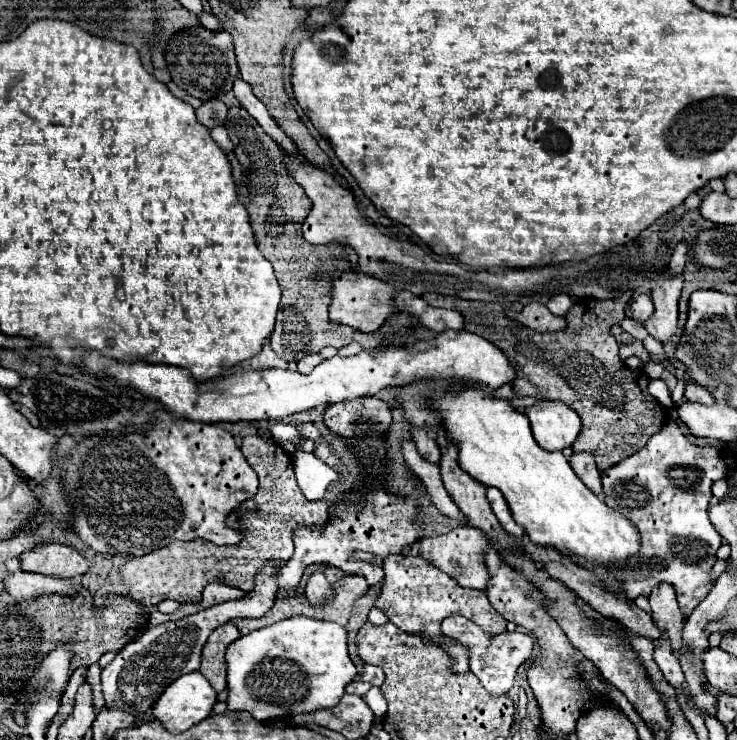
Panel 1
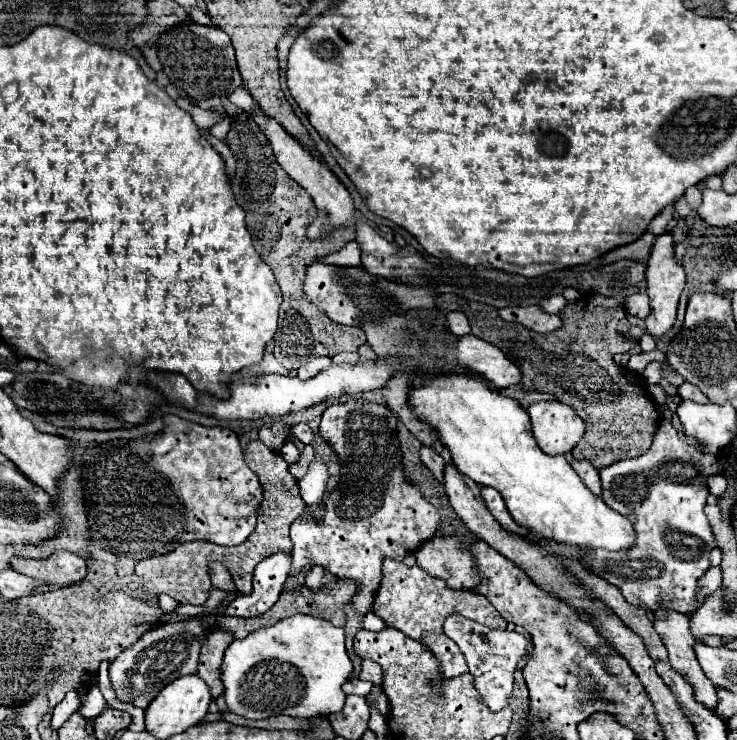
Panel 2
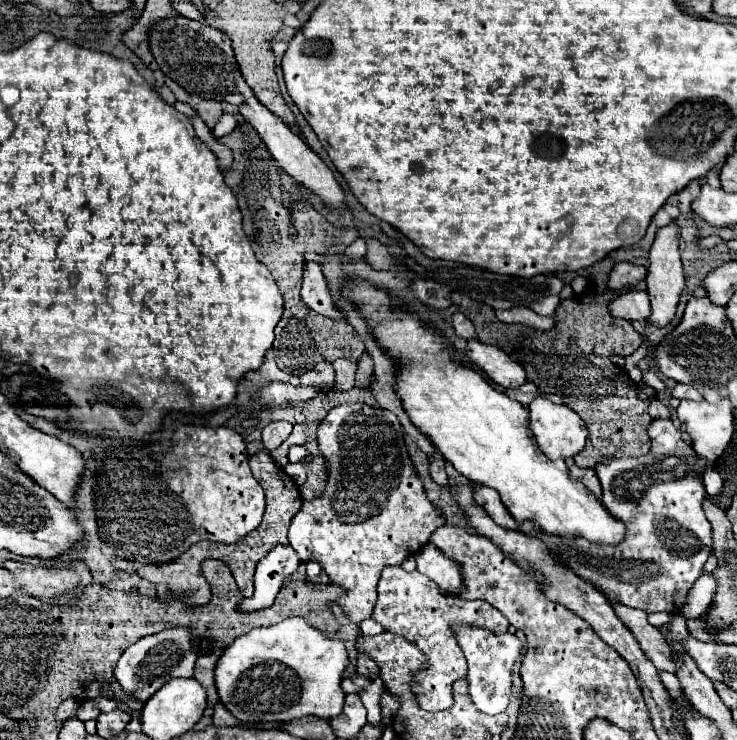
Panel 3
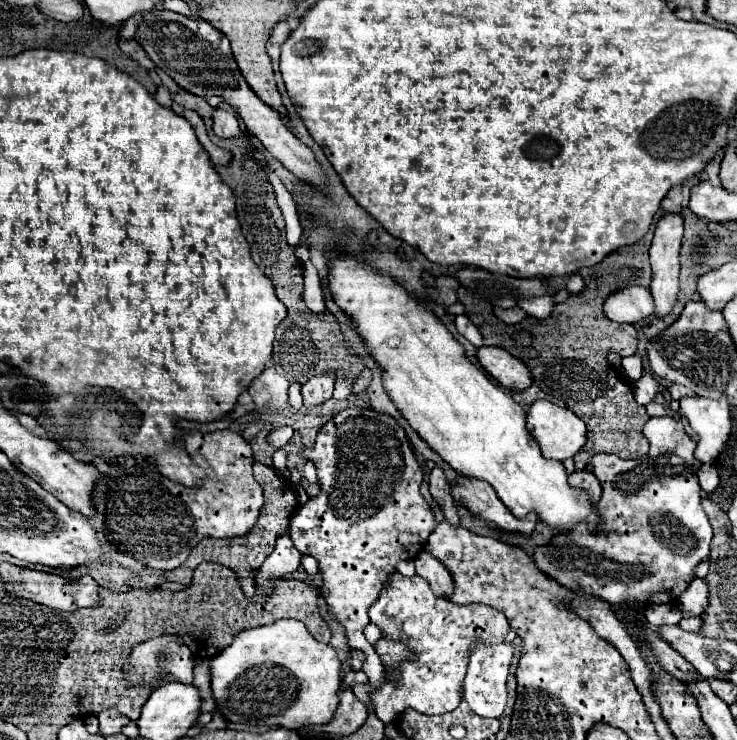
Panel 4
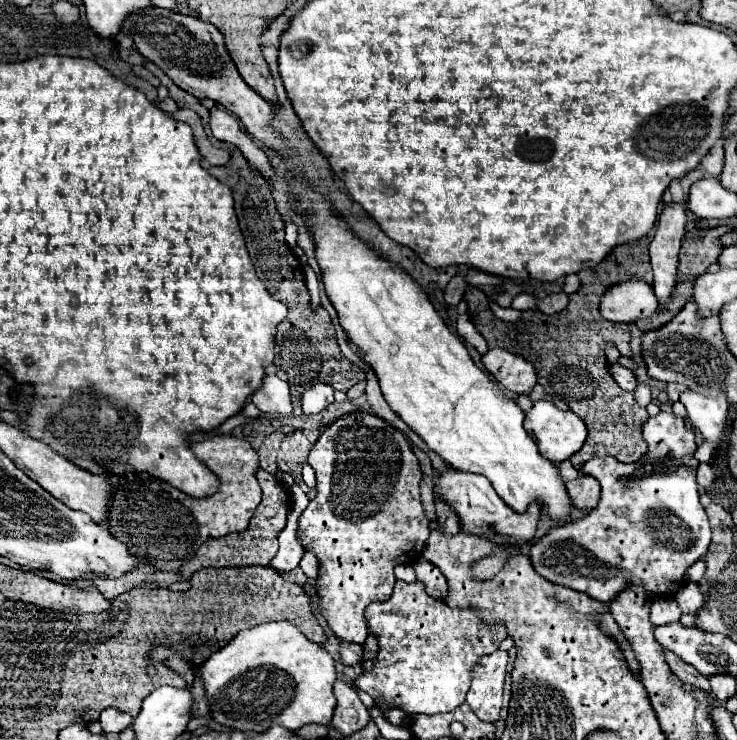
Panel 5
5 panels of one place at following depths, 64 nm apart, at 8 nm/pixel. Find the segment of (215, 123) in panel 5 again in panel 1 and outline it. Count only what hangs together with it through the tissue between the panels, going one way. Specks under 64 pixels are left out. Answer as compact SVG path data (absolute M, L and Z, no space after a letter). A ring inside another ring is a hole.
M216 126L216 128L212 128L210 134L212 134L214 142L216 142L220 148L230 150L230 140L228 140L228 136L226 136L226 128L224 128L224 126Z

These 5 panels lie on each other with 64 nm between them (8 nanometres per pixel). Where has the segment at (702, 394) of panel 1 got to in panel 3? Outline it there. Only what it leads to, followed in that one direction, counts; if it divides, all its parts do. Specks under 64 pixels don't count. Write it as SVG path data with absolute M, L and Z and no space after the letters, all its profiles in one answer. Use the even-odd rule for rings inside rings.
M676 384L674 388L672 388L672 396L674 398L692 398L692 400L702 400L702 396L700 396L700 392L698 390L692 390L690 386L684 386L684 384Z

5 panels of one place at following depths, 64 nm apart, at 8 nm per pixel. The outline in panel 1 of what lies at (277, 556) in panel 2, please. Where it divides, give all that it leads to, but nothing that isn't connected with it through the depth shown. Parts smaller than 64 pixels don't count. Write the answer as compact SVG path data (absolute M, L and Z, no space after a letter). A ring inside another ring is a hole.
M272 560L272 564L260 568L254 590L246 594L242 600L222 602L214 608L202 610L194 616L186 616L176 622L146 626L146 630L142 630L136 636L136 640L132 640L122 652L118 652L118 656L102 670L102 692L106 698L106 708L116 708L124 712L146 712L148 708L152 708L154 702L160 698L160 694L170 686L170 682L174 682L182 674L200 668L200 656L202 656L200 652L208 636L218 626L234 618L260 618L272 608L278 596L276 588L278 572L280 572L278 562Z

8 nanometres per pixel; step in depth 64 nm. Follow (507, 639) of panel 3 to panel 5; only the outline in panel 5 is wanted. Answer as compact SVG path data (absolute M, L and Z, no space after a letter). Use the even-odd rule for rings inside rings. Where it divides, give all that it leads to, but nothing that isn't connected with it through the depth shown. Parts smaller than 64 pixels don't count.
M498 650L490 656L484 656L474 668L472 686L468 690L466 702L472 712L484 722L496 722L500 716L506 664L508 654Z

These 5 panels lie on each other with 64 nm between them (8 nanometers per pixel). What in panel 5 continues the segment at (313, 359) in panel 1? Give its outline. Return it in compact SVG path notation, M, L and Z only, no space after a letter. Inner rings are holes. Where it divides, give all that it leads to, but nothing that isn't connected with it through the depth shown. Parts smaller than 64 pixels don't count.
M314 384L302 394L304 414L318 414L334 402L334 388L328 384Z

